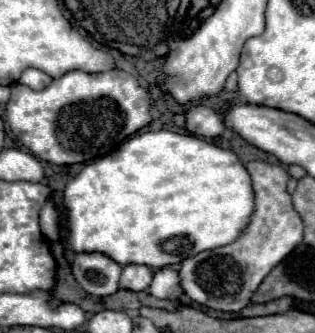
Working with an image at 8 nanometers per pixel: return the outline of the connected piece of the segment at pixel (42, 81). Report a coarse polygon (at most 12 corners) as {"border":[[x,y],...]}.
{"border":[[26,69],[20,83],[36,89],[48,87],[52,77],[40,69]]}

